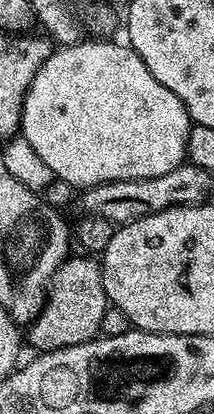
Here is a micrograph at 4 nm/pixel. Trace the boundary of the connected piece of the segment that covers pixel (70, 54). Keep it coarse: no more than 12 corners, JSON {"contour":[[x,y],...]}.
{"contour":[[131,45],[42,63],[22,136],[76,191],[166,175],[194,122]]}

